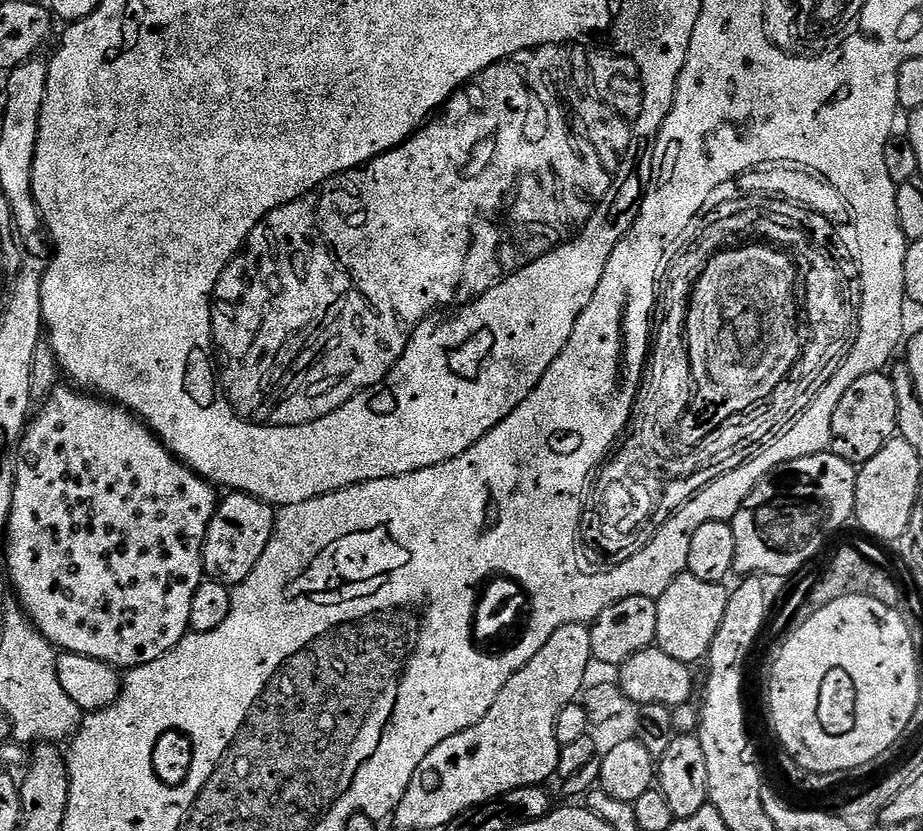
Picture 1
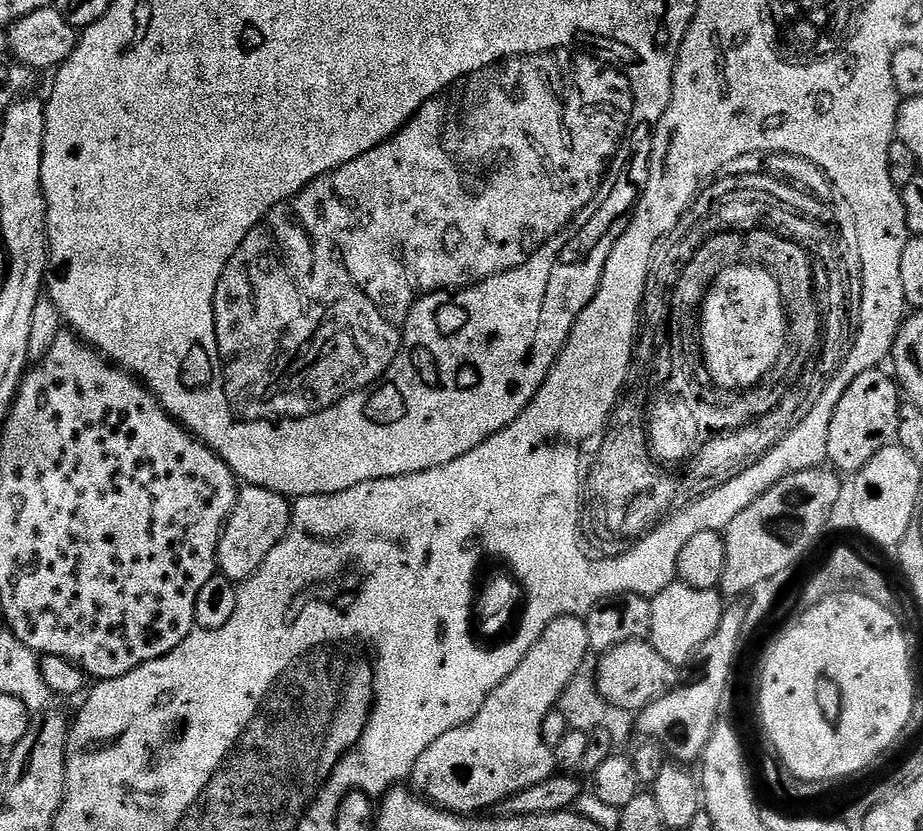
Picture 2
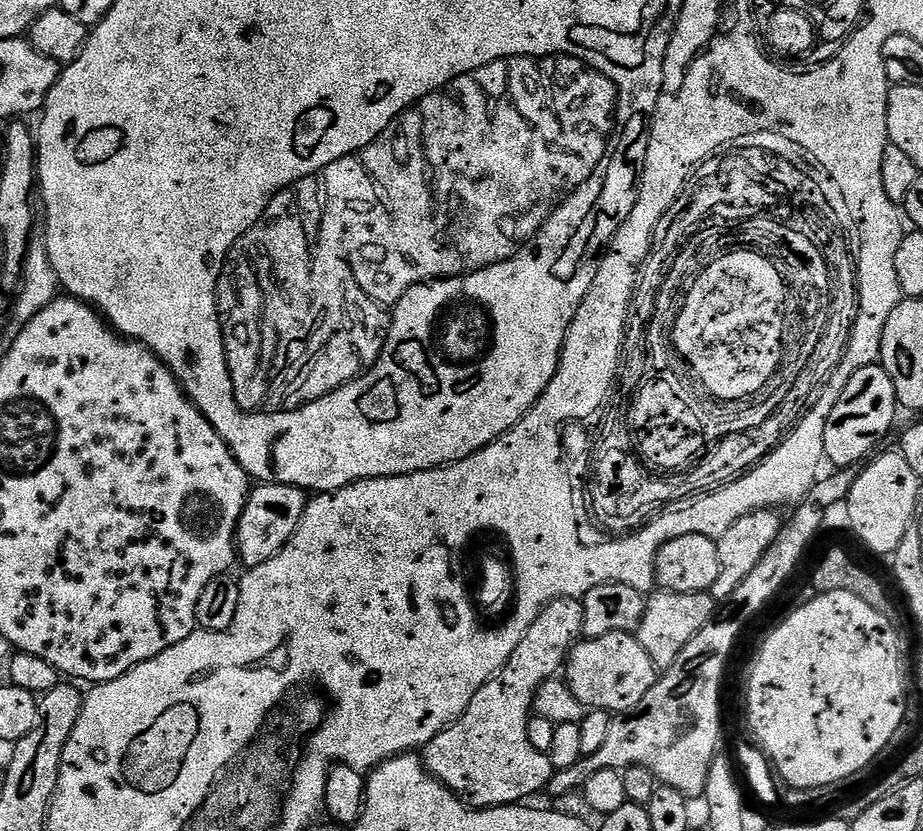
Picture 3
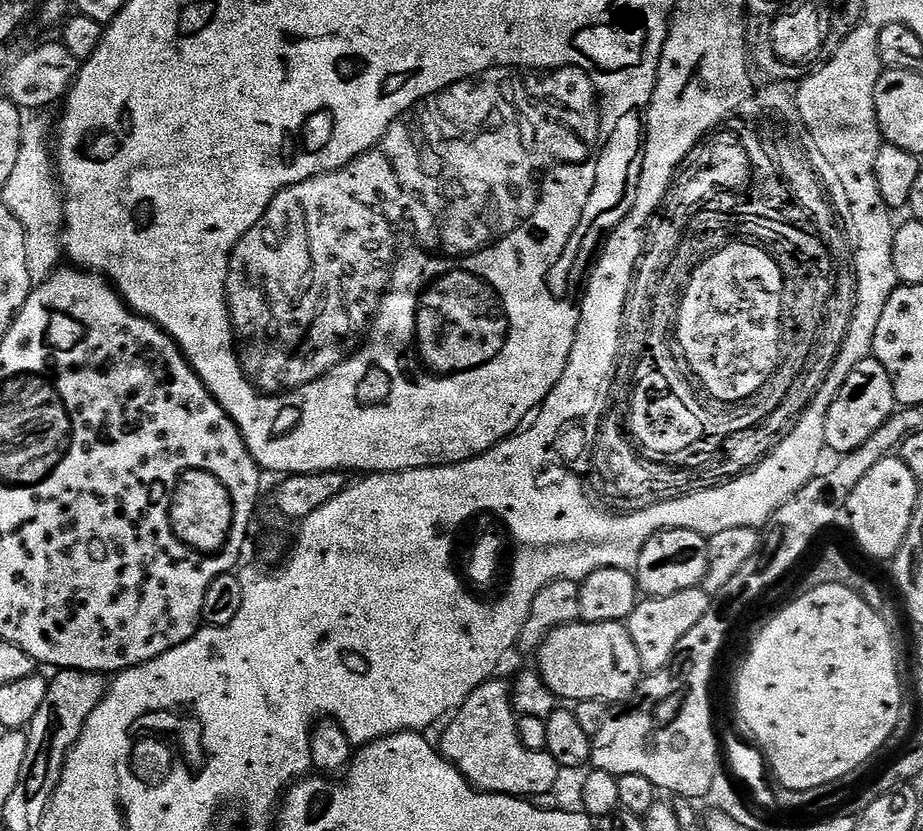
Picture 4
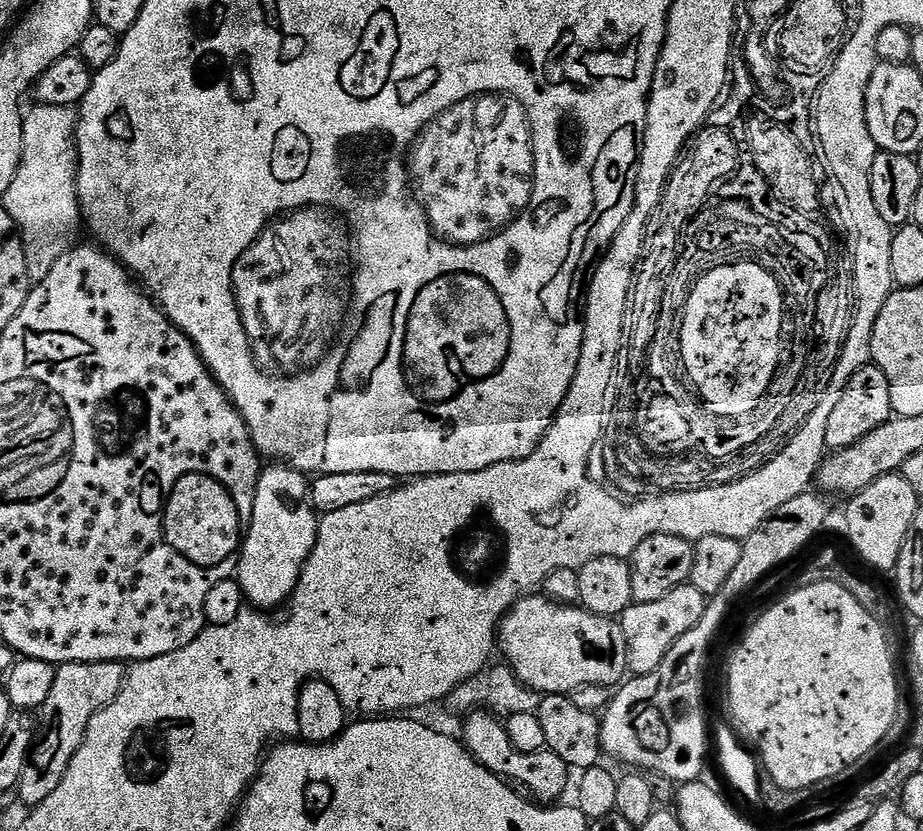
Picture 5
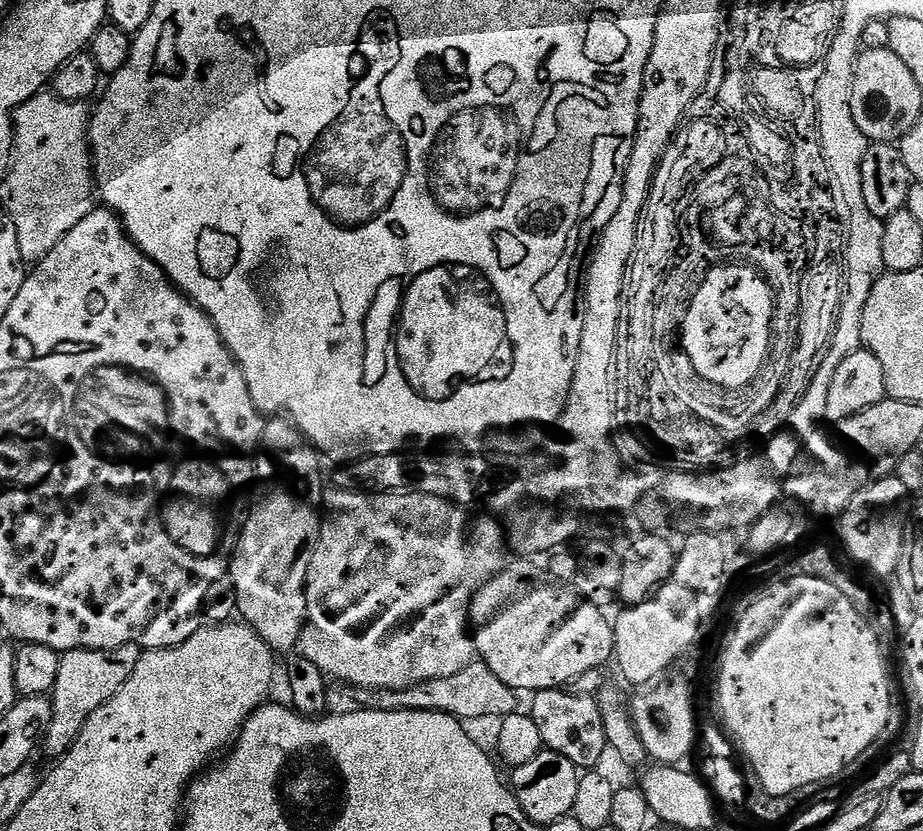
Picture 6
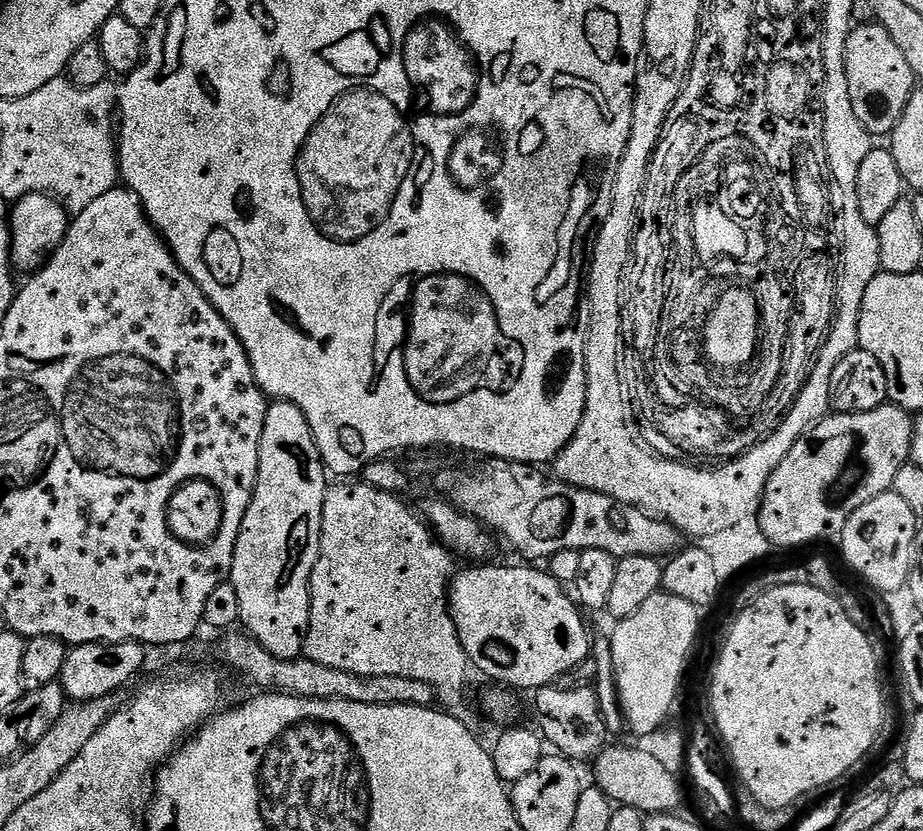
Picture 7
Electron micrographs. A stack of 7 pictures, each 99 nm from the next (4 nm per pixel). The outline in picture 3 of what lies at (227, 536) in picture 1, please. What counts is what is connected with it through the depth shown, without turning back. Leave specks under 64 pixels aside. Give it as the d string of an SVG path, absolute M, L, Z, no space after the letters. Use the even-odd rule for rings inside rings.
M257 483L249 491L248 501L236 524L236 554L239 563L245 569L262 566L262 562L270 562L282 546L294 534L302 514L308 509L309 493L303 488L295 488L289 484Z

